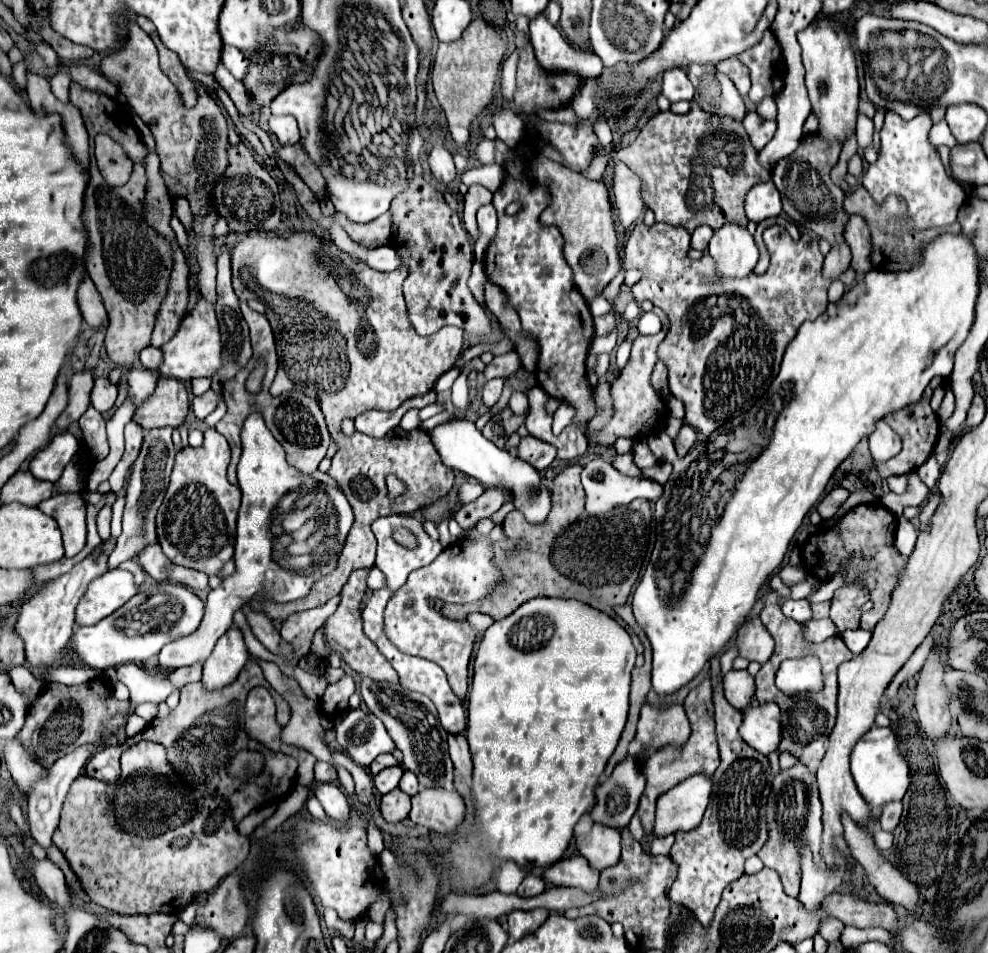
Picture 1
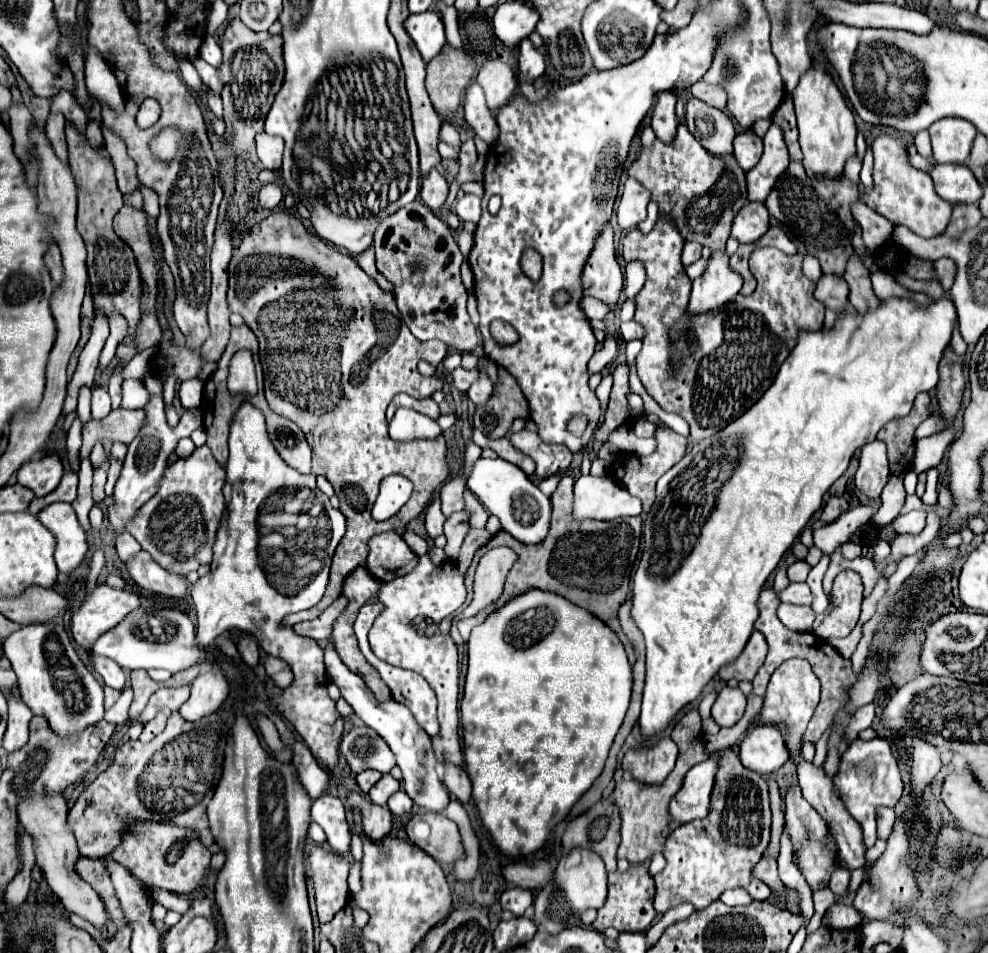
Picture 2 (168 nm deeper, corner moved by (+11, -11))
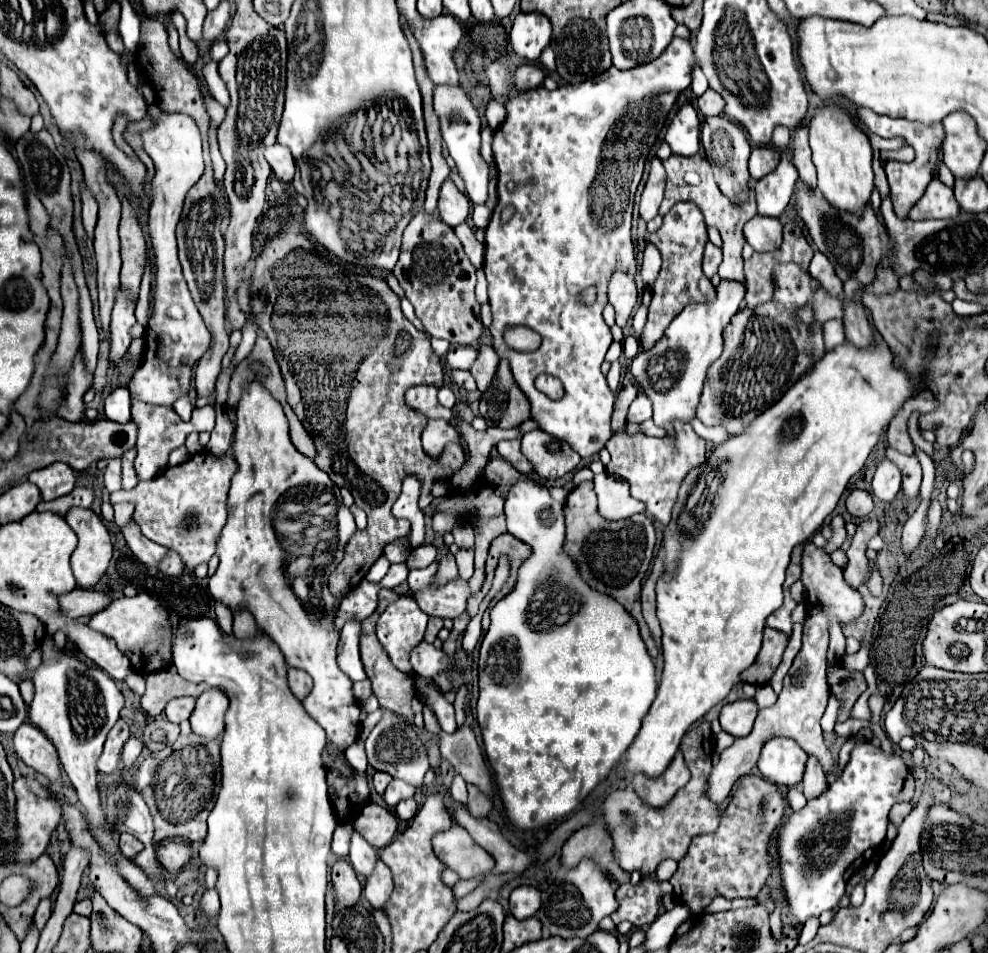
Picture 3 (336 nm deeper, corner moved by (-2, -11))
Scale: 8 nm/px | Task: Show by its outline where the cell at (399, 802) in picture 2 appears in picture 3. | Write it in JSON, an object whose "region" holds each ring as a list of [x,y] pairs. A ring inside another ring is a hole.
{"region":[[[415,799],[401,801],[401,803],[395,807],[395,815],[397,815],[399,819],[403,819],[403,821],[413,819],[413,817],[415,817],[415,813],[417,813],[417,803],[415,803]]]}

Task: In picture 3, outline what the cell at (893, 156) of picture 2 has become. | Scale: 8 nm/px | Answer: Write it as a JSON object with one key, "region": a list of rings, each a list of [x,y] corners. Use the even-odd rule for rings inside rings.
{"region":[[[933,179],[925,195],[917,201],[917,205],[911,209],[911,219],[951,219],[953,215],[959,215],[959,203],[955,201],[953,189],[943,185],[939,179]]]}

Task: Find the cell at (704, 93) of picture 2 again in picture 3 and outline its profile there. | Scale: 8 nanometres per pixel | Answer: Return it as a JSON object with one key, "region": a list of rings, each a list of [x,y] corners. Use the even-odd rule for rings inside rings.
{"region":[[[707,89],[699,99],[697,99],[697,105],[699,105],[699,111],[705,115],[705,117],[711,117],[711,115],[721,115],[723,111],[723,97],[711,89]]]}

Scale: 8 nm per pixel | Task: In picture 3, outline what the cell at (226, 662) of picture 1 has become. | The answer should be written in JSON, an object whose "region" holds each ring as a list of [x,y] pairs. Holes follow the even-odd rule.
{"region":[[[207,689],[195,705],[193,715],[189,717],[191,729],[195,735],[205,739],[217,739],[223,733],[223,717],[229,707],[229,699],[219,689]]]}

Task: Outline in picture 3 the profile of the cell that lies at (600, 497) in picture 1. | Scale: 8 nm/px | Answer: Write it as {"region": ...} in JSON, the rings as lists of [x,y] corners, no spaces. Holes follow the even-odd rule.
{"region":[[[601,473],[595,475],[593,483],[595,483],[595,493],[599,497],[599,513],[605,519],[619,521],[645,511],[645,505],[631,497],[629,487],[623,479],[609,473]]]}

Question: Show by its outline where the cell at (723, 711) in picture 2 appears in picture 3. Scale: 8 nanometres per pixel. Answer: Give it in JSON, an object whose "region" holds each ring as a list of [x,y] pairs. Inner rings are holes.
{"region":[[[735,701],[727,703],[719,715],[719,723],[725,733],[733,737],[745,737],[751,733],[755,717],[757,717],[757,705],[753,701]]]}

